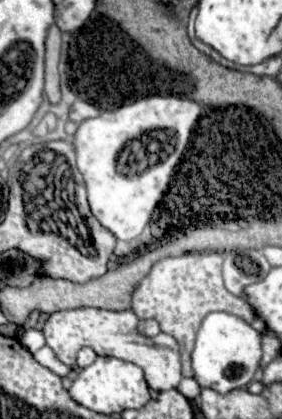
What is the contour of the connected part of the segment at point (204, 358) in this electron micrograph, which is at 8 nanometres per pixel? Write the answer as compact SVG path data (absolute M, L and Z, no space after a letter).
M209 313L201 327L197 329L195 347L191 353L191 367L193 367L193 379L201 387L209 387L217 393L229 393L233 389L245 387L255 371L259 369L261 359L261 333L257 333L251 325L247 325L243 319L231 315L231 313Z

